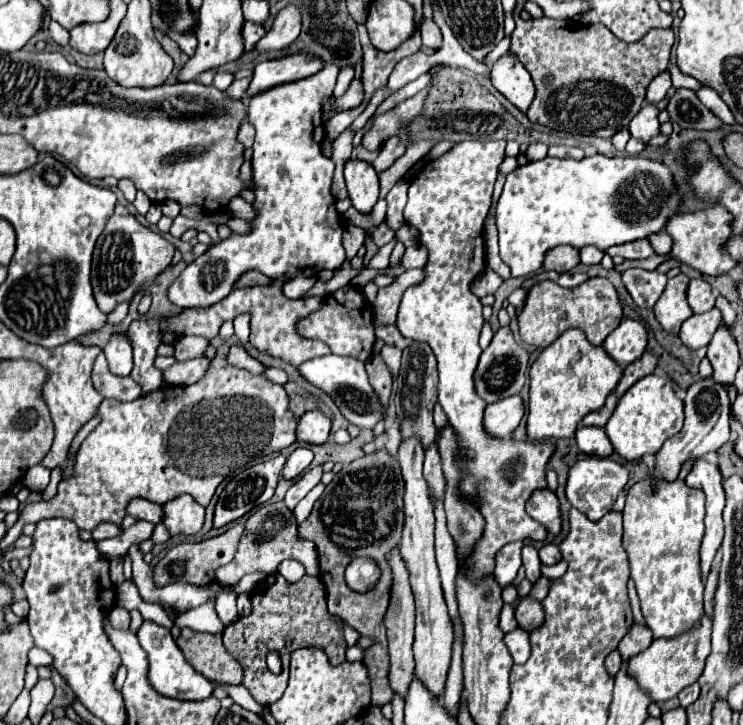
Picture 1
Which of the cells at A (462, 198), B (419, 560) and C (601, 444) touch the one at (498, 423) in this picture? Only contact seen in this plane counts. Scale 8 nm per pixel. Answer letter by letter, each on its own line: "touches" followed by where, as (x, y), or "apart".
A: touches (489, 433)
B: apart
C: apart

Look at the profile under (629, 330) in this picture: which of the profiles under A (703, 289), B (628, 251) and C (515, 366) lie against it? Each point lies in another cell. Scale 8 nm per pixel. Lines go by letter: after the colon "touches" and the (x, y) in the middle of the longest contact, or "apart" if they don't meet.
A: apart
B: apart
C: apart

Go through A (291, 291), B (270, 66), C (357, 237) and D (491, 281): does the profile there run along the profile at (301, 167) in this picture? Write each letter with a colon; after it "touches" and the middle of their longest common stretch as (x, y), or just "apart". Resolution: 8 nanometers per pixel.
A: touches (299, 274)
B: touches (284, 83)
C: touches (342, 242)
D: apart

